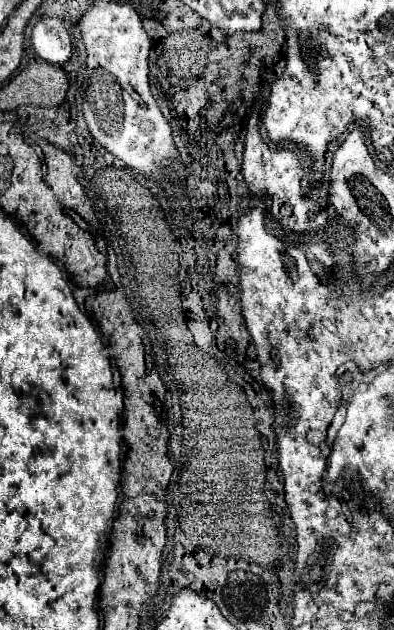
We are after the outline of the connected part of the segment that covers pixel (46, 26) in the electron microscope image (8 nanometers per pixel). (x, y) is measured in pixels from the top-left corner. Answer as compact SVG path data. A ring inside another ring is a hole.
M43 17L31 33L35 53L47 63L65 63L71 57L71 35L59 17Z

